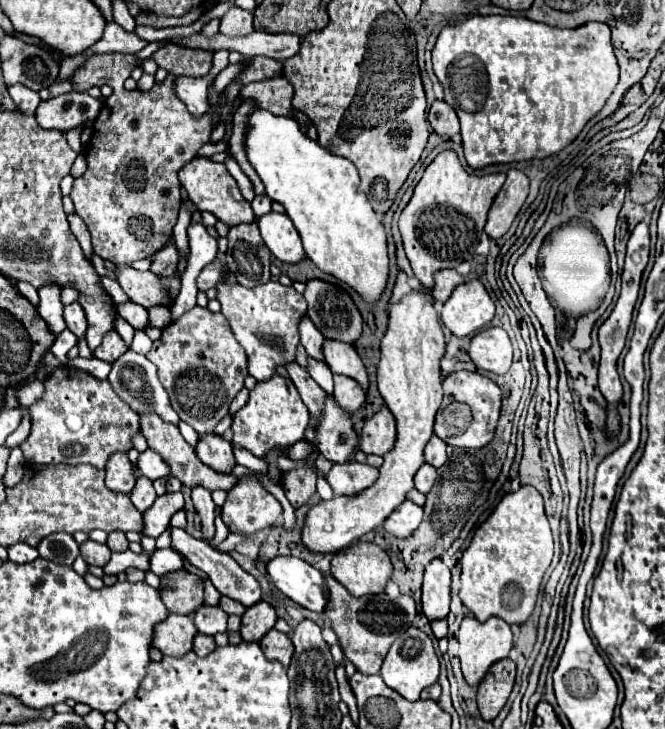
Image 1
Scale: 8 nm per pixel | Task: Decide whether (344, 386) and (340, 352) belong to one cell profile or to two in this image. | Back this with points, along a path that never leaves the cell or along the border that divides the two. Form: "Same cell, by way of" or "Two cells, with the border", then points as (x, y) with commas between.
Two cells, with the border (332, 373), (348, 375), (349, 377), (358, 380), (358, 382), (363, 386), (363, 389), (367, 391)

